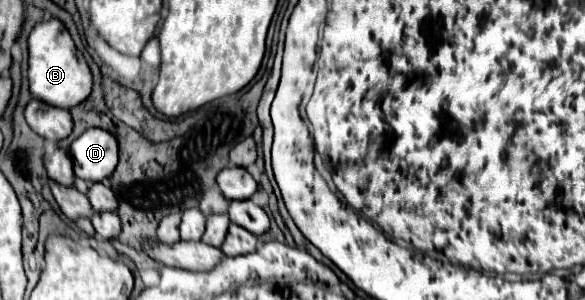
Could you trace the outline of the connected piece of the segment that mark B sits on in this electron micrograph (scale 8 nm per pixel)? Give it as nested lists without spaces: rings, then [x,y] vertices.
[[[57,18],[41,20],[33,26],[29,38],[29,92],[57,108],[73,108],[91,92],[91,72],[83,54],[75,48],[65,24]]]

